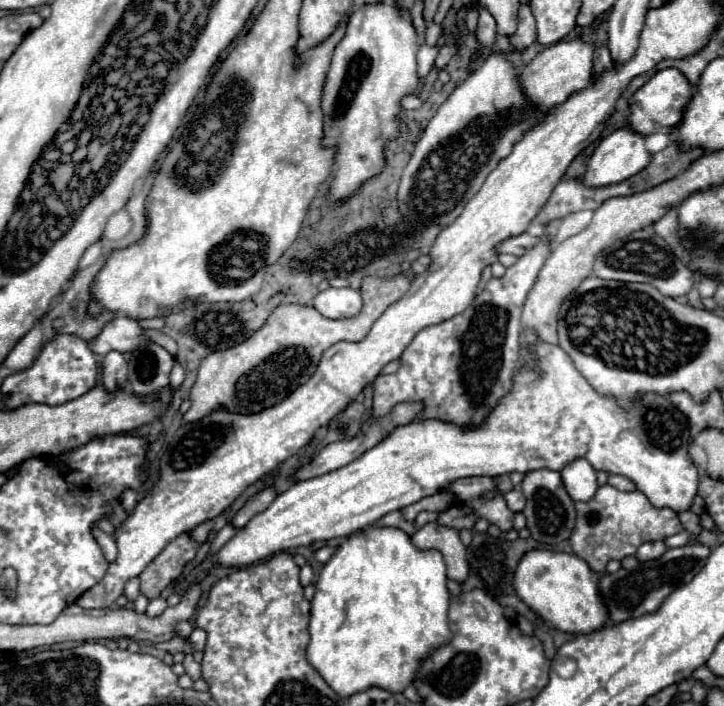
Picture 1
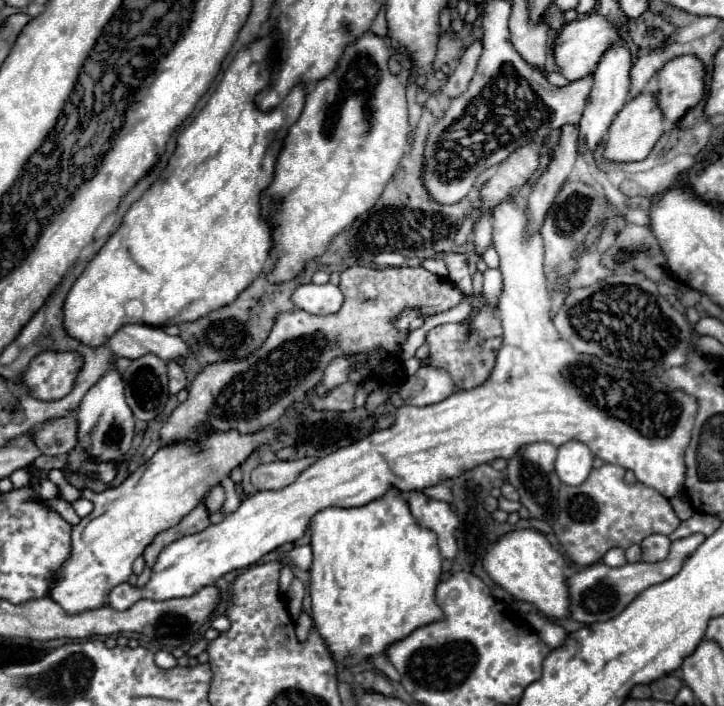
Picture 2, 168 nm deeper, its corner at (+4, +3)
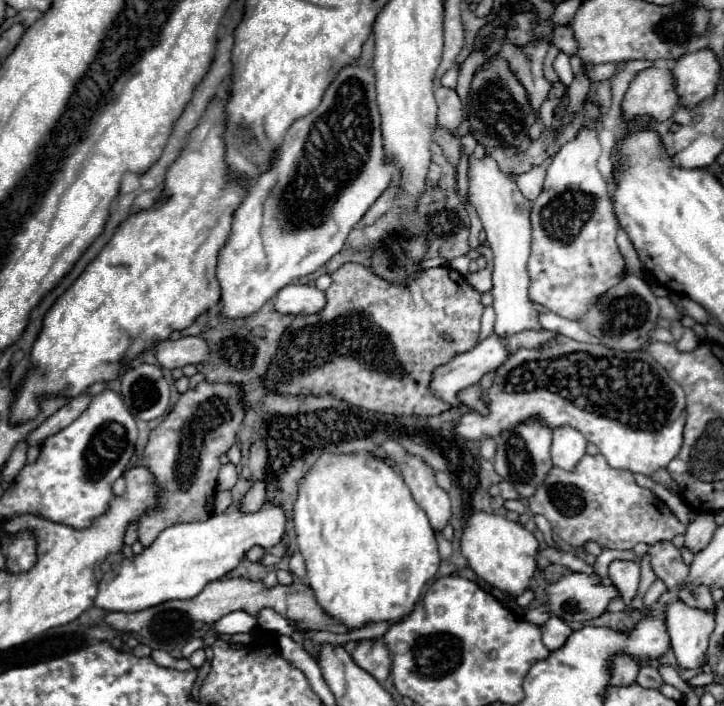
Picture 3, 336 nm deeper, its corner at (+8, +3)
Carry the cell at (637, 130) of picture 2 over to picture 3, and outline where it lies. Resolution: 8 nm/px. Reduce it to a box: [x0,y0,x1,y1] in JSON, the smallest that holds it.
[623,67,679,121]

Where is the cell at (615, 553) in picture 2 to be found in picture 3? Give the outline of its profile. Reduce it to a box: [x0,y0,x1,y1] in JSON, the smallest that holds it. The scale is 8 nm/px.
[609,561,639,607]

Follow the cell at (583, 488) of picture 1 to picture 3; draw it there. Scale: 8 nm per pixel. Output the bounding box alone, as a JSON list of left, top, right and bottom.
[551,425,587,469]

